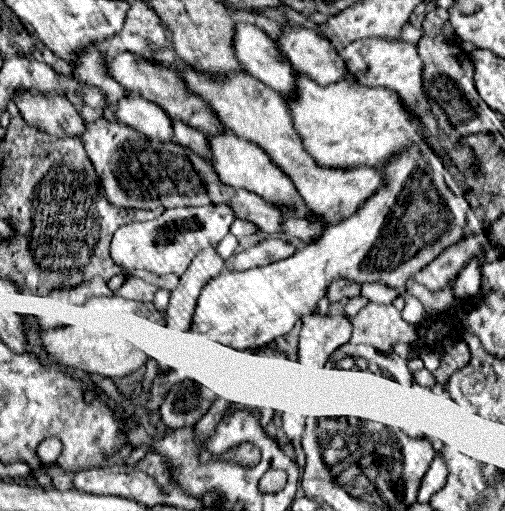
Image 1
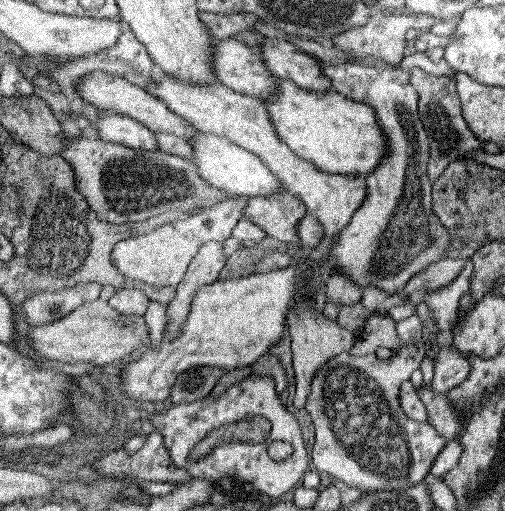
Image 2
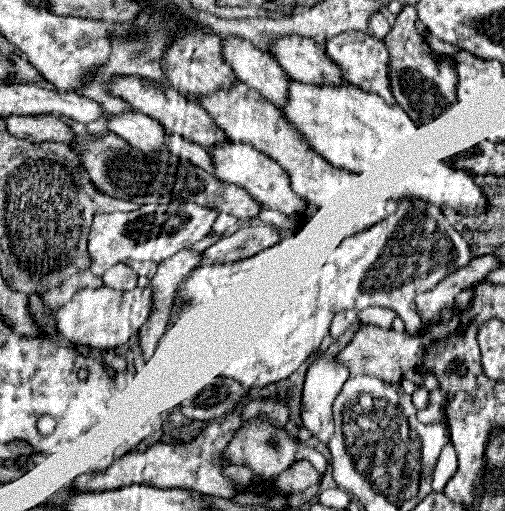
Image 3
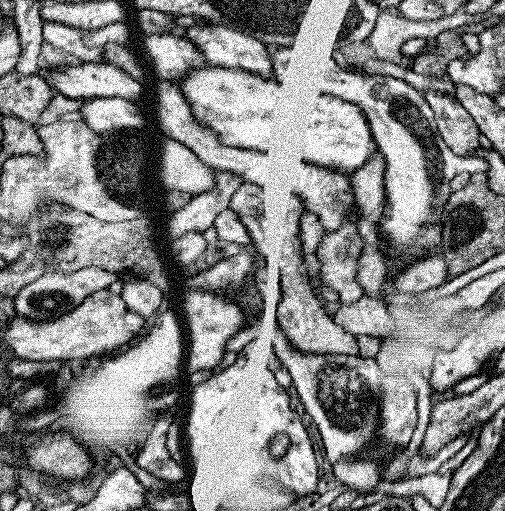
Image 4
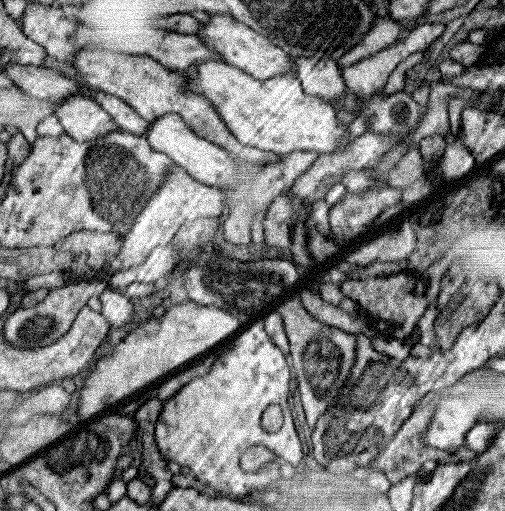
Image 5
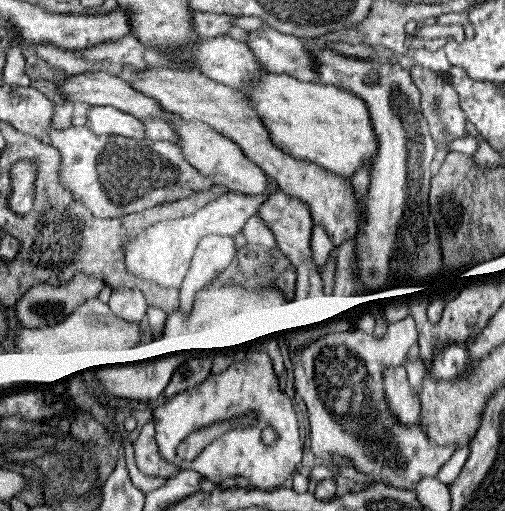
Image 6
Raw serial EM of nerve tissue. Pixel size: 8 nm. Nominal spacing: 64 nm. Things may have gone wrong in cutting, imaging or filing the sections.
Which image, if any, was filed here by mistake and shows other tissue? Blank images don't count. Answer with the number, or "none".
none

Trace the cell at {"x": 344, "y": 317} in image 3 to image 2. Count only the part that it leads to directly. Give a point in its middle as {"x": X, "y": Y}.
{"x": 340, "y": 290}

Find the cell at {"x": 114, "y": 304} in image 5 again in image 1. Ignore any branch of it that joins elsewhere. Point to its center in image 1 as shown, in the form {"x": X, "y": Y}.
{"x": 135, "y": 289}

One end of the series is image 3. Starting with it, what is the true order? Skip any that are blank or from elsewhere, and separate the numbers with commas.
3, 1, 2, 6, 4, 5

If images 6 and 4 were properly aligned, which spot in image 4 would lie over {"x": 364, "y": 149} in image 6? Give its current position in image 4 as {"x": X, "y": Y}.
{"x": 372, "y": 156}

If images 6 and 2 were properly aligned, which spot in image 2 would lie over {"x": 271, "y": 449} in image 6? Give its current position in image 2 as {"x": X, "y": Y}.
{"x": 276, "y": 461}

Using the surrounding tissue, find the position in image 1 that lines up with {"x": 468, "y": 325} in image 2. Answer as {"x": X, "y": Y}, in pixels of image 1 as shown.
{"x": 472, "y": 315}

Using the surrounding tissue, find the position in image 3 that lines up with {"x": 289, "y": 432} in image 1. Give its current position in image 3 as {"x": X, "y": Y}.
{"x": 313, "y": 426}

